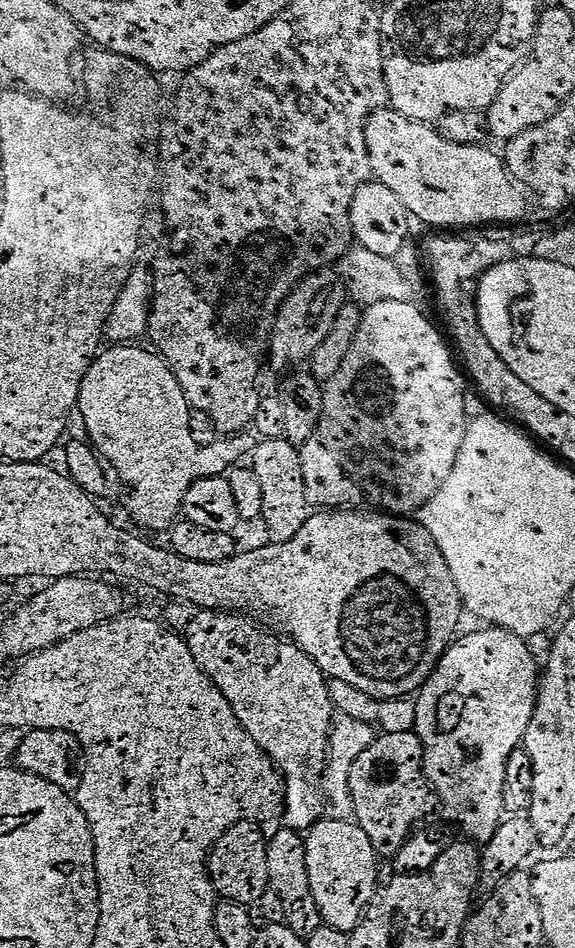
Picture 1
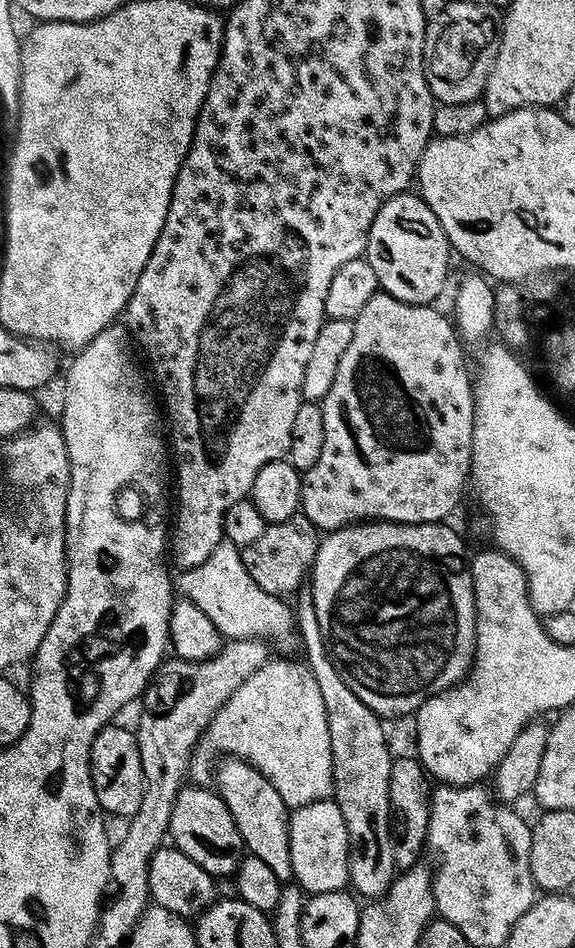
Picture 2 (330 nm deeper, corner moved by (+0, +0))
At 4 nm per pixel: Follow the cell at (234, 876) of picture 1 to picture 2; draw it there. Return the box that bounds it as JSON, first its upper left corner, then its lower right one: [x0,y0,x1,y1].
[169,786,246,878]

